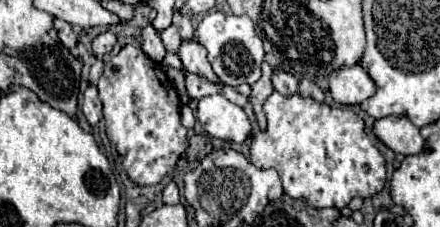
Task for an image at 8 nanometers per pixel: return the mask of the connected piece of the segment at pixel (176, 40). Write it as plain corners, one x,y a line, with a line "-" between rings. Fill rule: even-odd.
172,25
168,27
166,31
162,31
162,41
164,41
164,47
166,51
178,51
178,45
180,45
180,37
178,37
178,29

